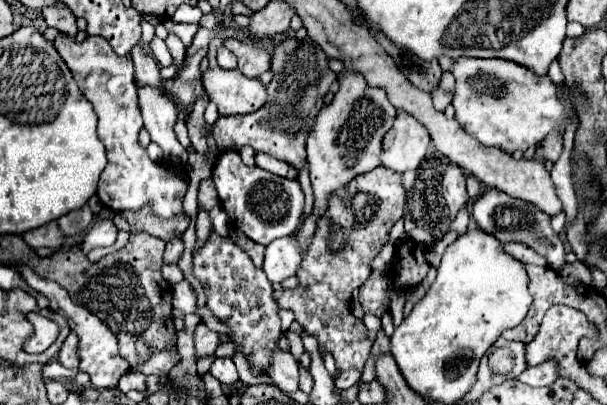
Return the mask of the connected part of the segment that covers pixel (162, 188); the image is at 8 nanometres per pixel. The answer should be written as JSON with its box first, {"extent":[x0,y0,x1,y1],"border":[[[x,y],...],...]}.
{"extent":[54,36,188,220],"border":[[[70,36],[54,40],[56,50],[72,70],[80,90],[94,104],[98,114],[98,136],[106,146],[108,166],[104,168],[98,182],[98,198],[102,204],[114,212],[140,210],[150,206],[150,210],[164,220],[184,216],[182,200],[188,190],[188,178],[180,176],[168,162],[150,160],[146,148],[138,144],[138,132],[142,130],[142,116],[138,108],[138,96],[134,86],[134,66],[128,56],[116,56],[110,44],[100,36],[88,36],[84,42],[76,42]]]}

